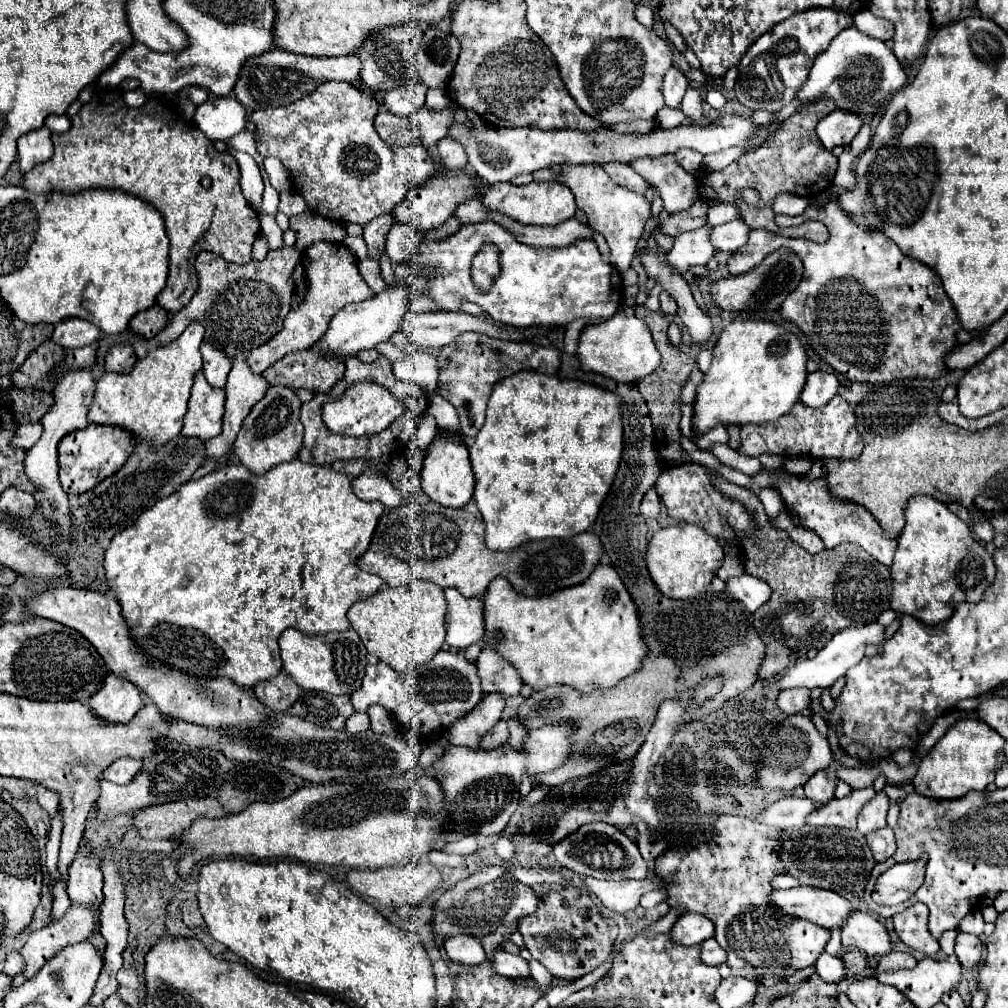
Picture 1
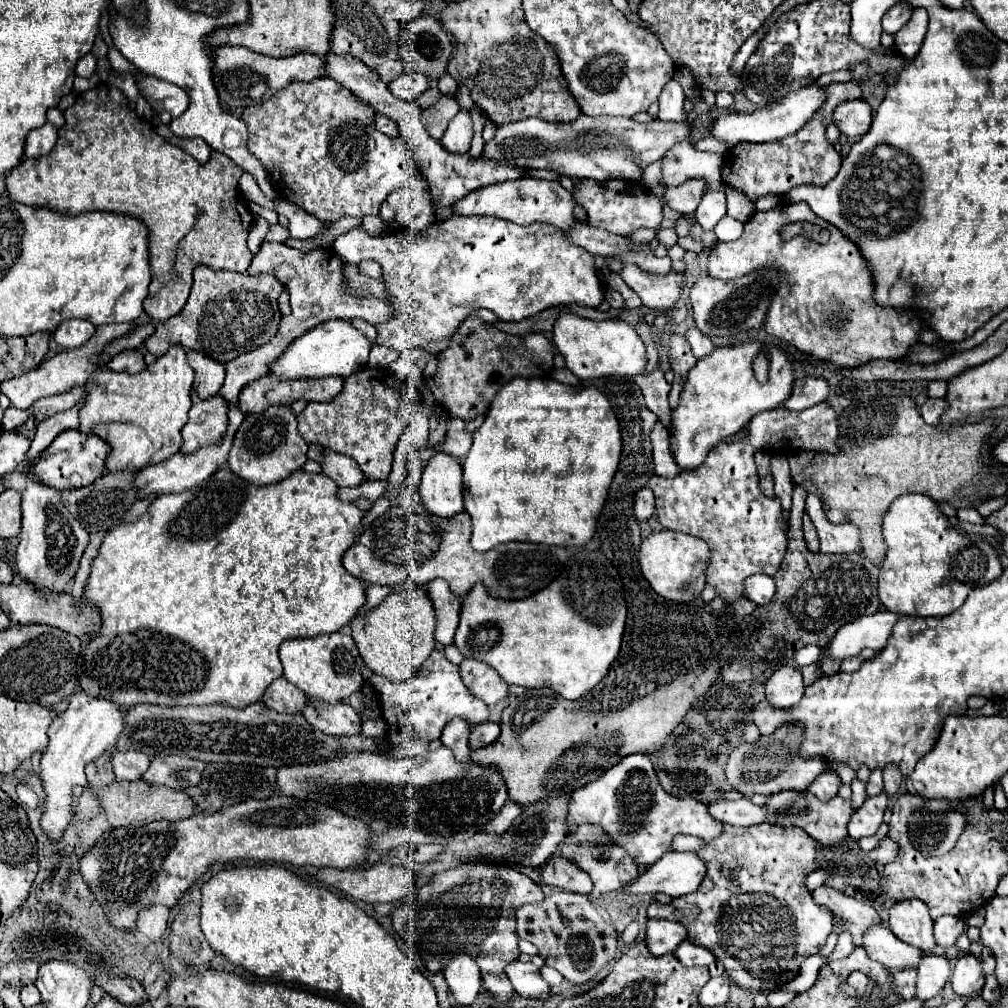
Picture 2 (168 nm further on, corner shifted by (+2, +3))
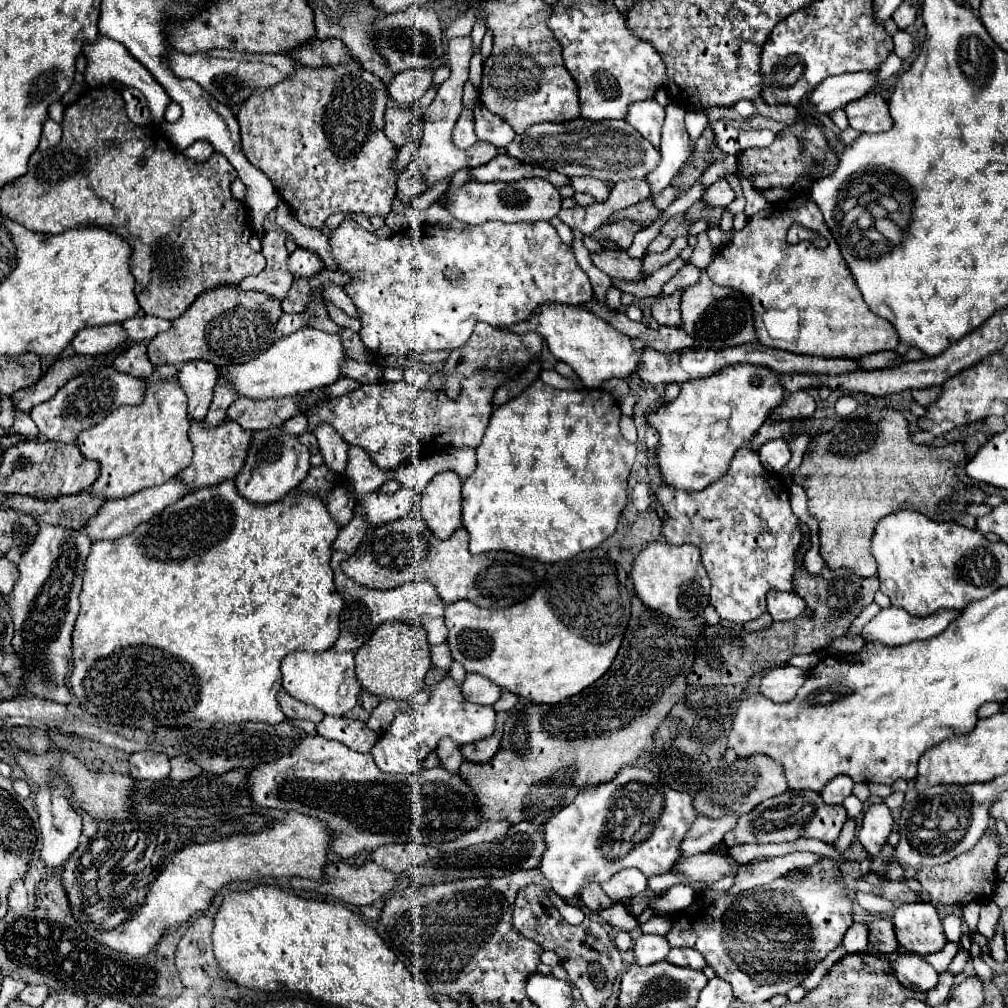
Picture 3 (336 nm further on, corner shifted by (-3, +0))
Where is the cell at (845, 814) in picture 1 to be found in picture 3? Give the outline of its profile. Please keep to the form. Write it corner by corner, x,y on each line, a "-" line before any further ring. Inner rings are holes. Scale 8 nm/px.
803,789
795,793
781,793
779,797
771,797
763,803
759,803
751,813
741,815
735,829
727,833
723,843
727,847
733,847
737,843
787,843
795,841
799,837
807,839
819,839
825,843
833,843
847,821
847,813
843,805
827,805
819,793

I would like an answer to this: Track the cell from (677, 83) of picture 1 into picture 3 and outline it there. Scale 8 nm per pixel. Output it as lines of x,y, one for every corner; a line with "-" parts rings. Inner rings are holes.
669,103
665,111
667,117
661,137
661,163
653,169
653,173
647,175
653,197
661,193
683,171
685,165
691,163
691,141
683,121
685,109

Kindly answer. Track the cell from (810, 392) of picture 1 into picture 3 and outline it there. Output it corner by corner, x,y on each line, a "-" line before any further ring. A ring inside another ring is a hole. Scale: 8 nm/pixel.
799,391
799,393
785,395
783,403
771,411
769,419
773,419
773,421
805,419
805,417
811,417
813,411
815,411
813,397
807,391

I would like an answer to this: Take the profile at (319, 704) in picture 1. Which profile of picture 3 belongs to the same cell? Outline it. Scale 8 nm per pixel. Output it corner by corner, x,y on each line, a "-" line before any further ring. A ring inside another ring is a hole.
325,717
321,723
317,723
317,733
359,753
369,753
379,739
379,735
365,723
347,717

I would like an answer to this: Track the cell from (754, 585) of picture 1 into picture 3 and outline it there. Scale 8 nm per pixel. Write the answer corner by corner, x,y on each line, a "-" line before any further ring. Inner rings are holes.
769,593
767,611
775,621
791,621
799,615
811,615
805,601
797,593

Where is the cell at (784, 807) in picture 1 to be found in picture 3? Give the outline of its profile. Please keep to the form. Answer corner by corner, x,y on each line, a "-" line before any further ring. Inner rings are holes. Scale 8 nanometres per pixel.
727,813
727,817
721,817
721,821
711,821
709,817
697,817
697,821
691,825
687,835
683,837
679,851
681,857
691,857
697,853
707,853
715,845
721,843
723,835
735,827
735,819
739,819
737,813

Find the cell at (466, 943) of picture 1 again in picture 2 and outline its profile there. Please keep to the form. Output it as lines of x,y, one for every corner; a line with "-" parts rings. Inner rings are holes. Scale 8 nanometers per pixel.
456,954
448,962
444,976
452,990
452,996
460,1006
470,1006
482,988
482,978
476,958
470,954

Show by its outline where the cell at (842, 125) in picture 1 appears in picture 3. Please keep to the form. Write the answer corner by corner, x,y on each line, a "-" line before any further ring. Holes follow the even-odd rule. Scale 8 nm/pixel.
869,93
863,99
851,101
845,109
849,125
861,133
881,133
893,127
887,101
879,93

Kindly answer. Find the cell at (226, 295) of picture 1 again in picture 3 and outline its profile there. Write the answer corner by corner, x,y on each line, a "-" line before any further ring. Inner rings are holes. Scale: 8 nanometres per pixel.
237,285
219,287
199,295
195,303
173,321
167,333
159,333
147,345
147,355
155,367
167,363
183,365
195,359
209,361
217,367
243,363
273,343
275,325
281,315
281,301
267,293
241,291

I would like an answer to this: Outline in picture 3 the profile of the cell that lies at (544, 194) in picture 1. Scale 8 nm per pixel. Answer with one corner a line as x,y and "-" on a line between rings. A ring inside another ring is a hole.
539,177
521,179
513,183
467,181
465,185
459,187
449,185
447,191
443,193
443,203
447,205
447,211
465,225
479,225
485,221
505,221
505,223
549,221
561,209
561,195
549,181

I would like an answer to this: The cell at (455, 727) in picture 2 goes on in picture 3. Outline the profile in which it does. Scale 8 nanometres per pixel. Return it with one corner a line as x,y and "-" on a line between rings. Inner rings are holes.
441,739
437,745
437,755
441,761
441,767
447,769
449,773
457,773
459,765
463,763
463,755
459,751
459,745
455,745
451,739

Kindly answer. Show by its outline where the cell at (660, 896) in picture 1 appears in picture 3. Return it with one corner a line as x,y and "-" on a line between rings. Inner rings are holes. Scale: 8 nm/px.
675,885
663,893
663,897
655,899
655,903
645,911
645,917
651,917
655,911
675,913
687,909
695,899
695,891
687,885

